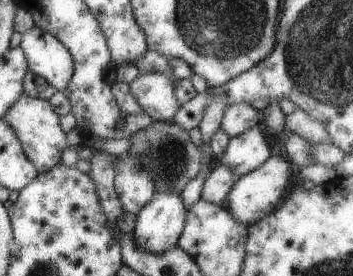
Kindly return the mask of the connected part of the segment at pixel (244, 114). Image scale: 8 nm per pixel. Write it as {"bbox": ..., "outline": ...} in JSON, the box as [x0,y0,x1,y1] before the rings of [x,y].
{"bbox":[219,101,261,137],"outline":[[[243,101],[227,104],[219,128],[229,137],[235,137],[251,129],[261,121],[261,114]]]}

